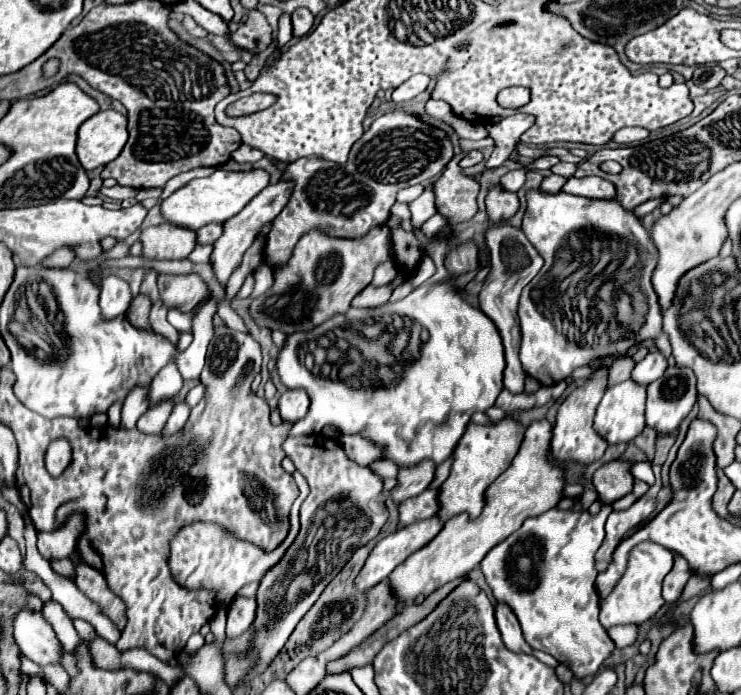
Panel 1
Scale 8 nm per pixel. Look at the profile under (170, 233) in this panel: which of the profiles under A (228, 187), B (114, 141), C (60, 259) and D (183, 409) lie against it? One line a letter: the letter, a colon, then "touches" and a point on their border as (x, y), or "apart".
A: touches (180, 226)
B: apart
C: apart
D: apart

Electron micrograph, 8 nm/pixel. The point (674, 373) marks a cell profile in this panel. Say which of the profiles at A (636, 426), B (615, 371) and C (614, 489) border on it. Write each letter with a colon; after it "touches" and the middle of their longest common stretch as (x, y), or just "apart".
A: touches (645, 406)
B: apart
C: apart

